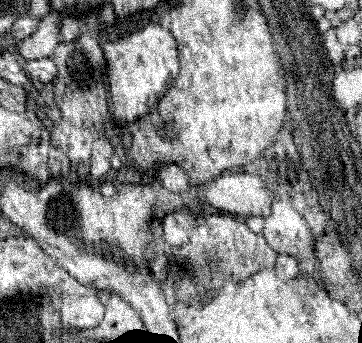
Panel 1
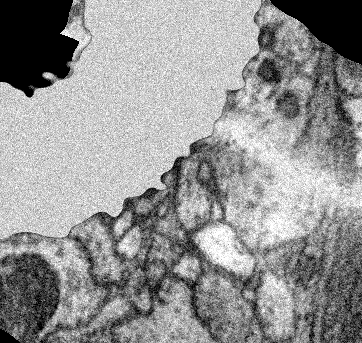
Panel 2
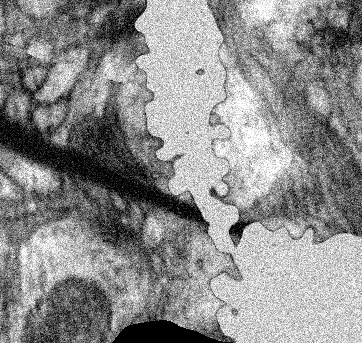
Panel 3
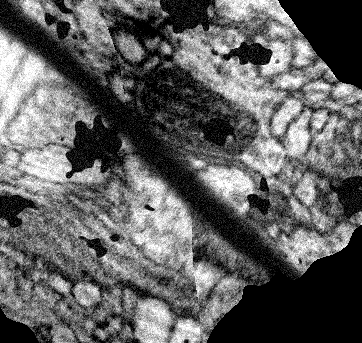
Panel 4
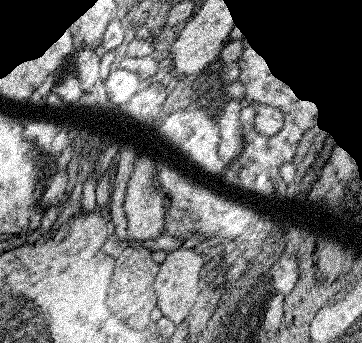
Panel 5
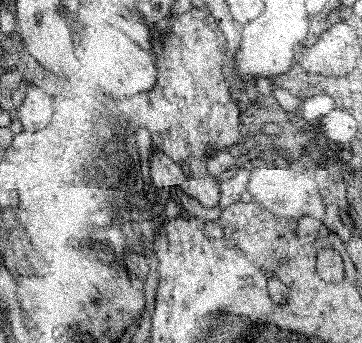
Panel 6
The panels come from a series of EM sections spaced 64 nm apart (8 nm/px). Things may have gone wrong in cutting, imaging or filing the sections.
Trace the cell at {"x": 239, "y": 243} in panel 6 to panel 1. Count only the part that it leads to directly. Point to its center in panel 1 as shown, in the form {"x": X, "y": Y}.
{"x": 224, "y": 250}

